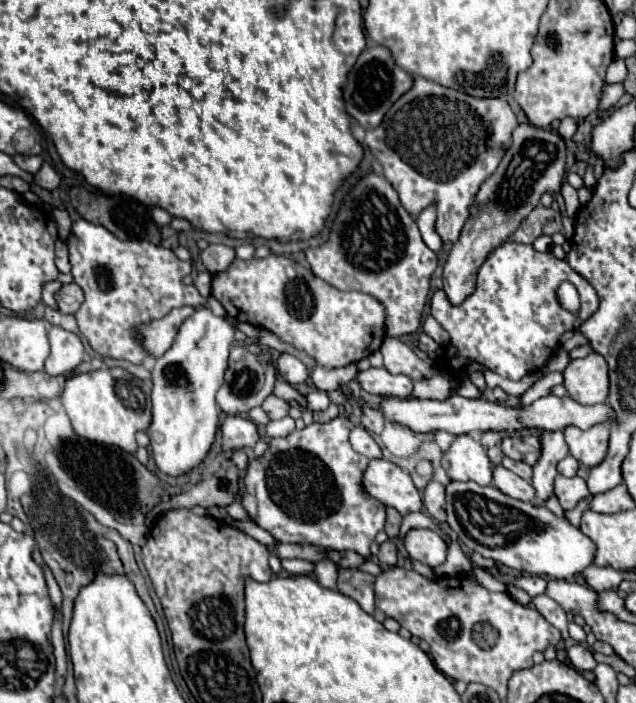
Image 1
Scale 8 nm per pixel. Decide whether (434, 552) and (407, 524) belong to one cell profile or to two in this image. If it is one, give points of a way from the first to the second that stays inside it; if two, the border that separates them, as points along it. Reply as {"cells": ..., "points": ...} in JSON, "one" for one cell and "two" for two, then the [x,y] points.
{"cells":"two","points":[[403,537],[406,536],[410,531],[416,529],[427,529],[431,531],[436,531],[442,537],[443,541],[446,543]]}

